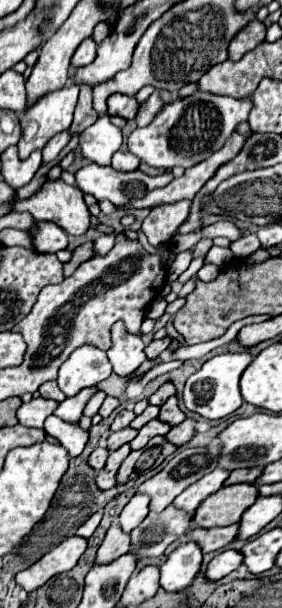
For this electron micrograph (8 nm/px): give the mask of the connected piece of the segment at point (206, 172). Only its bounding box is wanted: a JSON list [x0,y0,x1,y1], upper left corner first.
[117,134,247,210]

